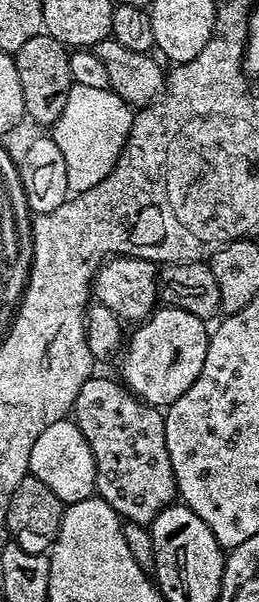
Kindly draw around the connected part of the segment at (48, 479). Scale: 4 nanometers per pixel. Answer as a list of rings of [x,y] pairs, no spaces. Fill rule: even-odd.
[[[68,418],[55,421],[55,425],[47,425],[47,429],[39,433],[39,441],[31,445],[29,474],[43,481],[43,485],[47,485],[47,489],[51,489],[51,493],[55,493],[55,497],[59,497],[66,505],[94,498],[97,489],[95,457],[89,442],[77,424]]]

